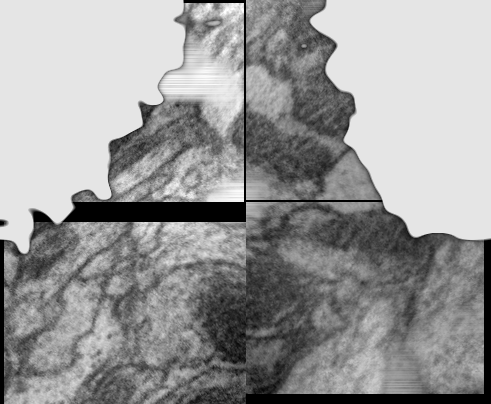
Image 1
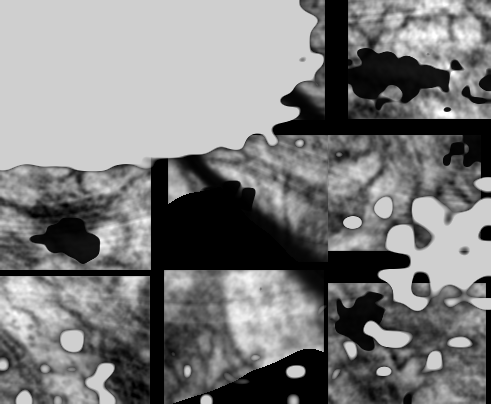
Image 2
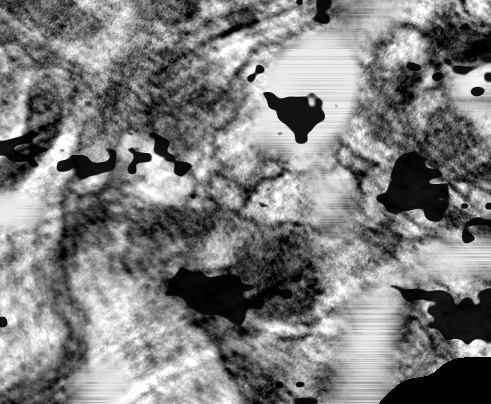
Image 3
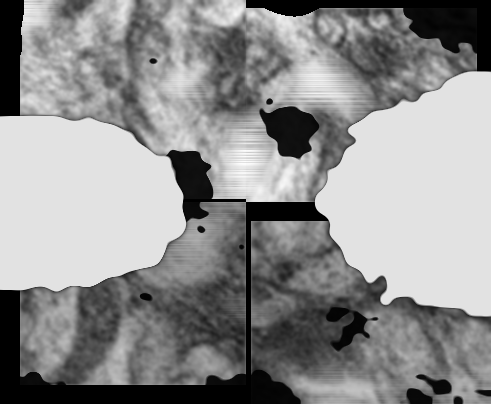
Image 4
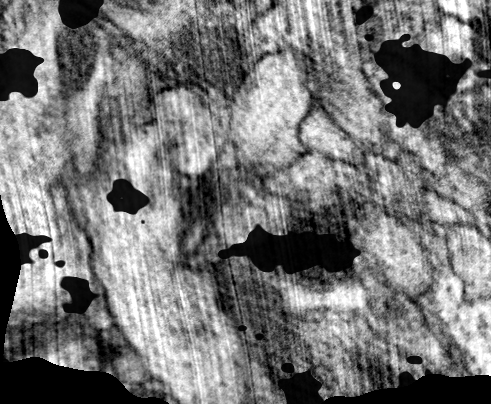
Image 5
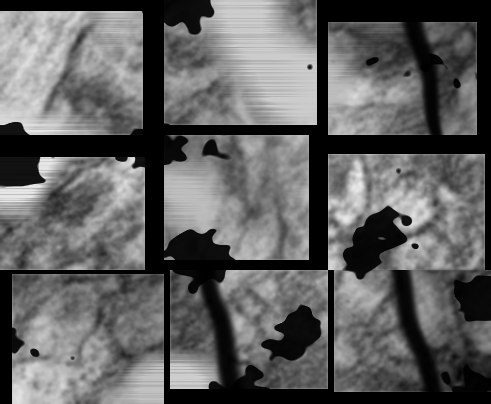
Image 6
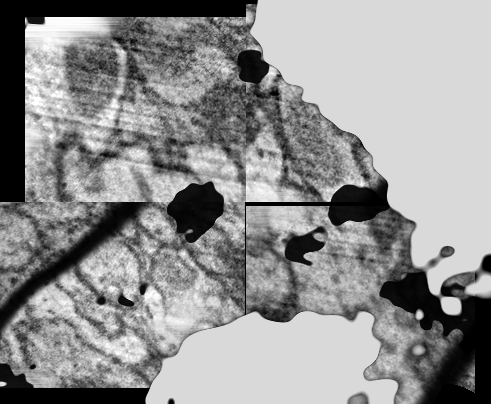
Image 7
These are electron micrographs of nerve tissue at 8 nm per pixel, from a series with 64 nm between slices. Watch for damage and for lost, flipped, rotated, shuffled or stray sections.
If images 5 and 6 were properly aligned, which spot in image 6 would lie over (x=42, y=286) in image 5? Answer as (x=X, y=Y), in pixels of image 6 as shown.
(x=127, y=85)

